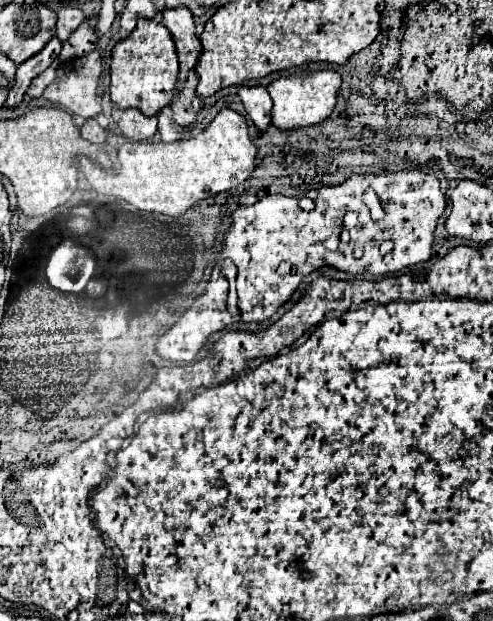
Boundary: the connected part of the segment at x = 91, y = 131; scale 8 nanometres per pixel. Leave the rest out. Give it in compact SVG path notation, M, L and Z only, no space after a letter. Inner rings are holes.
M87 119L81 127L81 135L91 143L105 143L107 131L103 127L99 127L99 123L95 119Z

